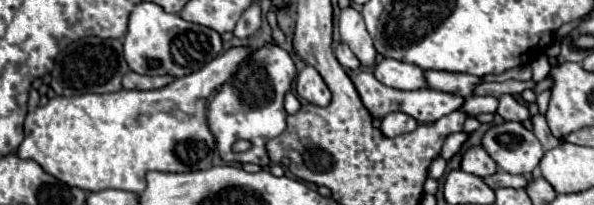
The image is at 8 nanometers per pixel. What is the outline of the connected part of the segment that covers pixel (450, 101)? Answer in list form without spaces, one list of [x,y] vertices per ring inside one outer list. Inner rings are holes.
[[[371,71],[357,73],[355,79],[353,79],[353,85],[355,85],[363,105],[367,107],[367,111],[371,113],[373,119],[383,119],[389,113],[401,111],[405,115],[411,115],[419,123],[433,123],[439,117],[445,117],[445,115],[457,111],[463,105],[463,97],[461,95],[453,95],[453,93],[443,93],[443,91],[435,91],[435,89],[417,89],[417,91],[397,91],[397,89],[391,89],[391,87],[379,83]]]

